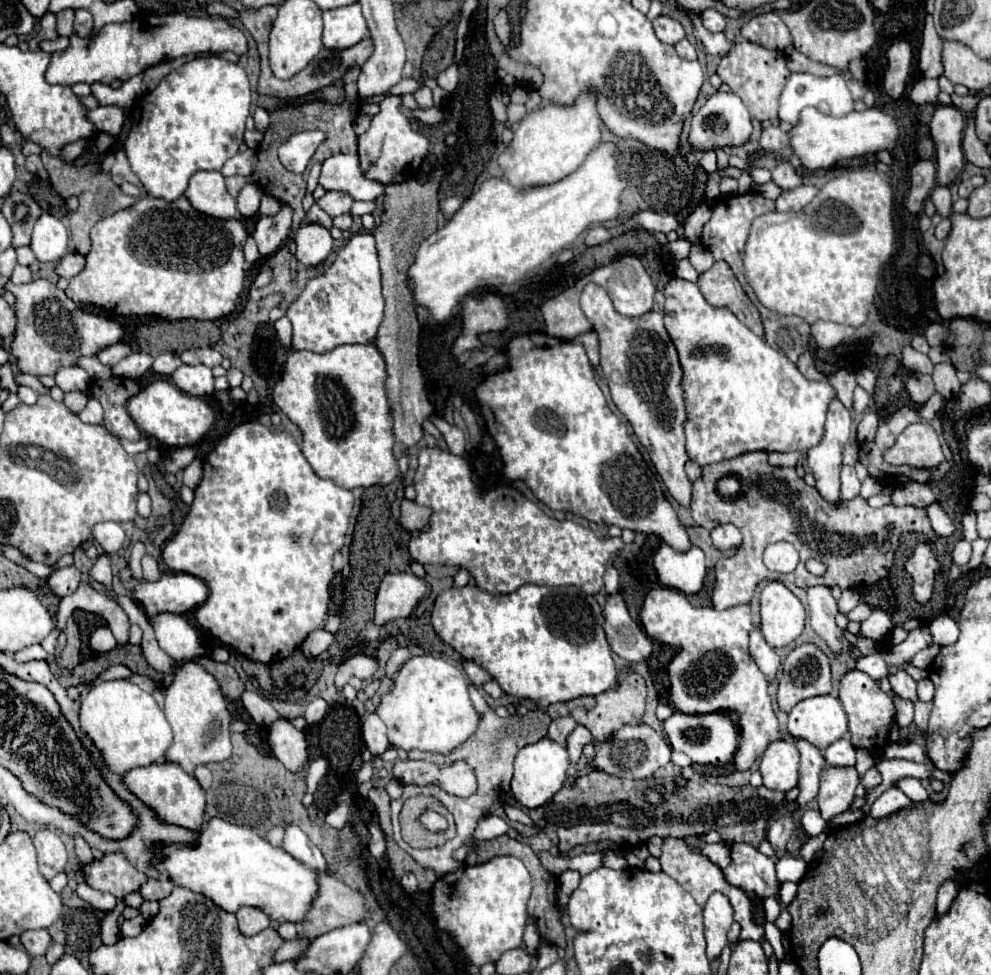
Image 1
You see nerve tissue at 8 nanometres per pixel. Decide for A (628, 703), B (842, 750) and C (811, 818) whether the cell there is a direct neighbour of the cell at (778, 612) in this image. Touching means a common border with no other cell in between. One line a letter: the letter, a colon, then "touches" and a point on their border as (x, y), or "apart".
A: apart
B: apart
C: apart

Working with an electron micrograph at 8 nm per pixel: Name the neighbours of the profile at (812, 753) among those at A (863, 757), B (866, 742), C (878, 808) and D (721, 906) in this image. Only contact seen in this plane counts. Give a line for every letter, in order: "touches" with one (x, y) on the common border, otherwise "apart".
A: apart
B: apart
C: apart
D: apart

